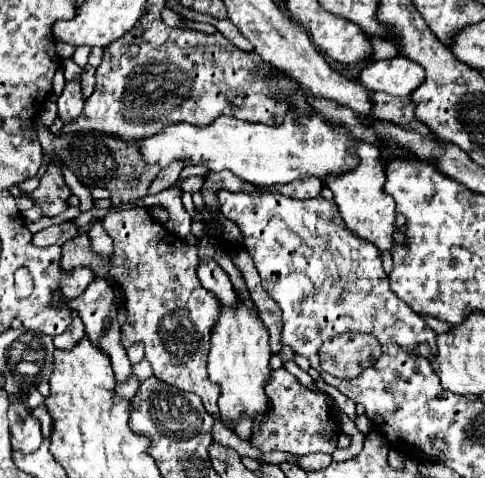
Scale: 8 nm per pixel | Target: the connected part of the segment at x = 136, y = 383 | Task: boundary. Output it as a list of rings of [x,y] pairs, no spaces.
[[[132,374],[124,384],[118,384],[118,386],[116,386],[116,394],[118,394],[120,398],[132,398],[132,396],[138,392],[138,388],[140,388],[140,380]]]

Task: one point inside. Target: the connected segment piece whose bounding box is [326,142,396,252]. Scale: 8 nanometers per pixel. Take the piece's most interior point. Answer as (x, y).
(366, 210)

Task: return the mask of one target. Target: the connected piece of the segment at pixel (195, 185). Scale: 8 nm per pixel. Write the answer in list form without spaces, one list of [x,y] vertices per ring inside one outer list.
[[[192,176],[184,179],[181,182],[181,189],[183,192],[188,191],[190,193],[195,193],[201,190],[204,184],[204,177]]]

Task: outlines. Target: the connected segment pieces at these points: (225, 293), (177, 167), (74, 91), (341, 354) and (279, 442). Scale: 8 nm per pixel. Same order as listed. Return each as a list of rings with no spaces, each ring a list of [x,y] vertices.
[[[200,260],[198,262],[198,280],[206,286],[222,304],[230,306],[236,304],[236,292],[228,278],[228,274],[214,262],[214,260]]]
[[[174,160],[174,162],[172,162],[168,168],[164,168],[164,170],[158,174],[158,178],[150,184],[150,192],[148,192],[148,194],[158,194],[158,192],[174,186],[174,184],[180,180],[180,172],[182,172],[182,170],[184,170],[182,160]]]
[[[66,80],[64,92],[58,98],[58,114],[64,122],[74,120],[84,108],[84,100],[80,94],[80,80]]]
[[[340,334],[320,346],[320,366],[336,378],[358,378],[378,358],[380,344],[372,334]]]
[[[284,368],[272,370],[272,376],[264,390],[268,396],[268,410],[262,416],[254,418],[254,430],[252,430],[254,448],[262,452],[280,450],[294,456],[304,456],[310,452],[332,454],[338,448],[336,446],[338,426],[332,416],[332,406],[328,404],[328,394],[314,392],[302,386]]]

